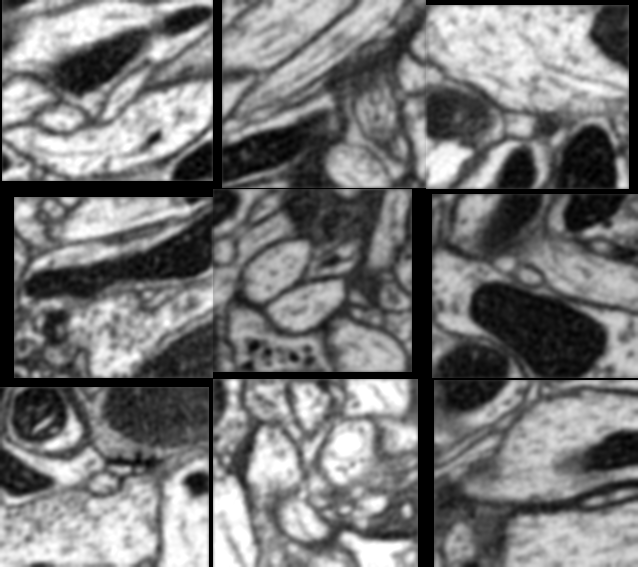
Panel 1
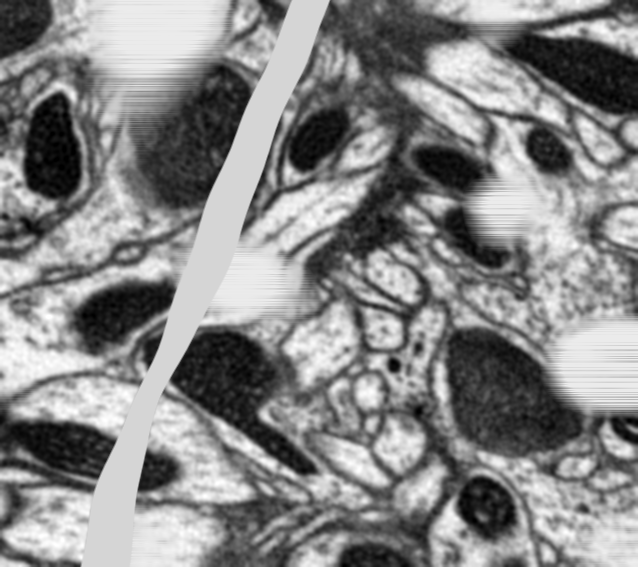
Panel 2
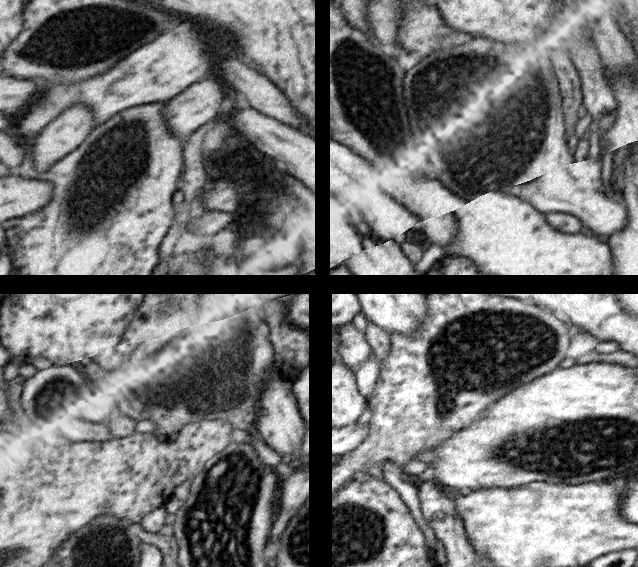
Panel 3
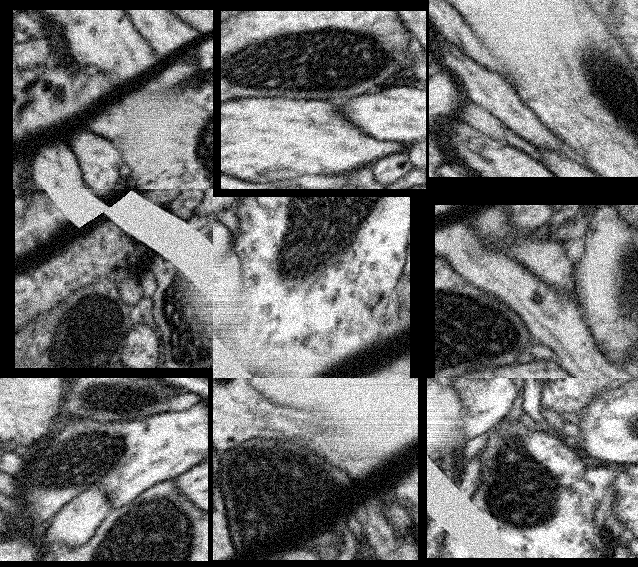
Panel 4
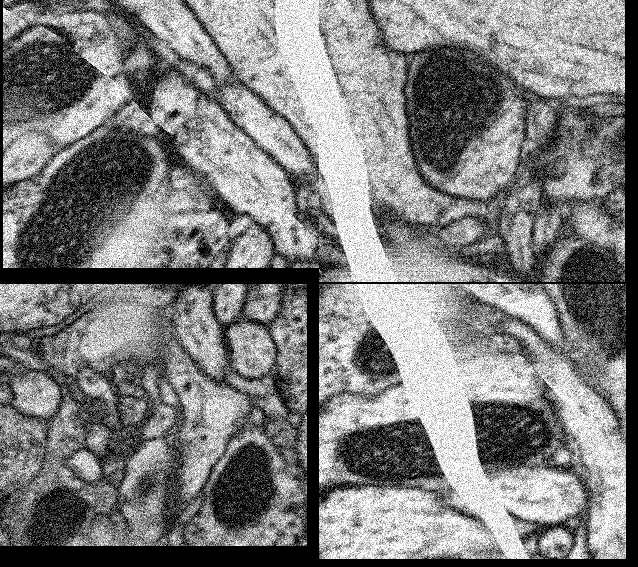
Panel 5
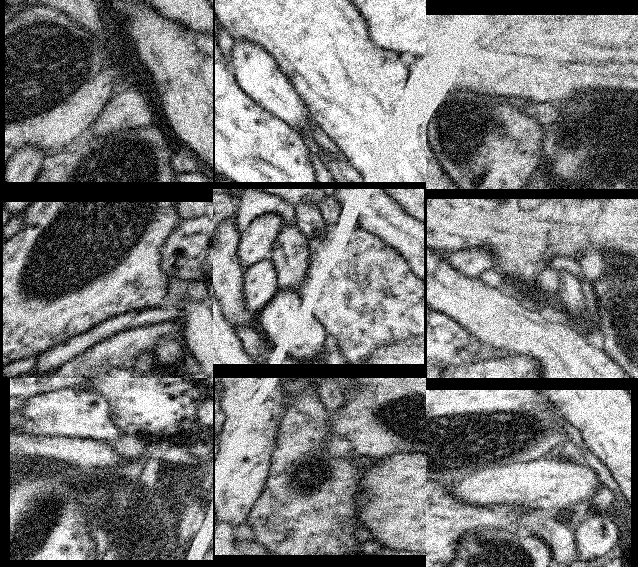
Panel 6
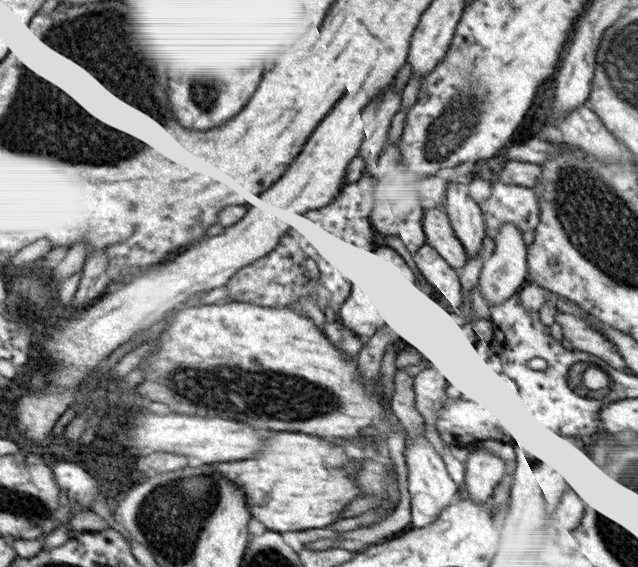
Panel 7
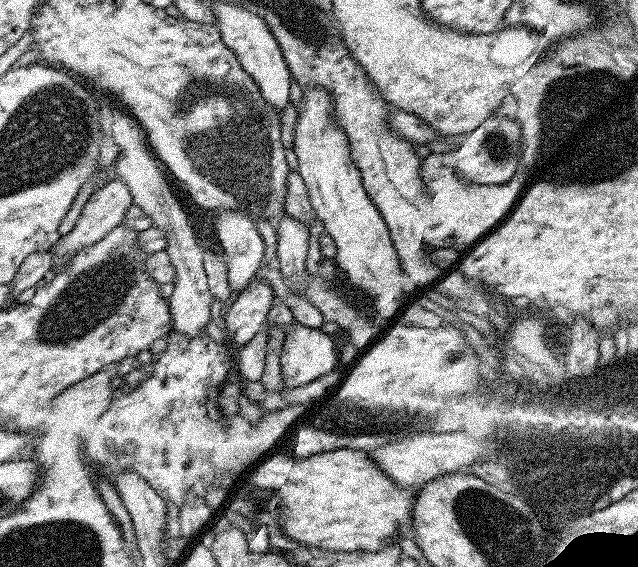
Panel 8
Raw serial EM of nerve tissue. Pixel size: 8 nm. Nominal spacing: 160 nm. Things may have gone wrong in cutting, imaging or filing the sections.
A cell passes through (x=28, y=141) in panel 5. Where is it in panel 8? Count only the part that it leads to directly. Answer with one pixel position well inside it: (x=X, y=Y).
(x=34, y=268)

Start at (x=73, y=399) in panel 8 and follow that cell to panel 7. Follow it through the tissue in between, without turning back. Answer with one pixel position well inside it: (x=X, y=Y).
(x=578, y=334)

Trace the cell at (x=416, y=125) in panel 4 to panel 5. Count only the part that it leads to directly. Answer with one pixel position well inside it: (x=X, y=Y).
(x=549, y=497)

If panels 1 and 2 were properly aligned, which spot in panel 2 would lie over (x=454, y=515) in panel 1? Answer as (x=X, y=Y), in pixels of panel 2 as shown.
(x=220, y=513)

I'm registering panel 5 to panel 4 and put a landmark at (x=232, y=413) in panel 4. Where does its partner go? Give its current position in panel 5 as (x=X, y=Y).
(x=423, y=4)

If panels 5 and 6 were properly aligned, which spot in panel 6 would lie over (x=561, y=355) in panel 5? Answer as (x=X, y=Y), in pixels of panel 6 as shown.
(x=604, y=373)

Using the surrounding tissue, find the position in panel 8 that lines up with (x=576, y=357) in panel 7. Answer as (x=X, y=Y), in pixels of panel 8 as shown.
(x=120, y=418)

